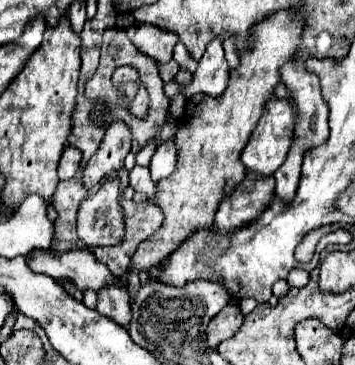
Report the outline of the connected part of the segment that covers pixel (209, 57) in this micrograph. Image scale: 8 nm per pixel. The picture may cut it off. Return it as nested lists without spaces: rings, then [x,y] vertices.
[[[215,38],[209,46],[202,58],[199,60],[199,68],[195,72],[195,84],[191,86],[177,86],[175,82],[167,82],[165,84],[165,94],[171,98],[175,92],[185,92],[187,96],[191,96],[197,88],[197,92],[209,94],[209,96],[217,96],[225,90],[229,80],[229,66],[225,60],[225,52],[223,52],[223,42],[219,38]]]

